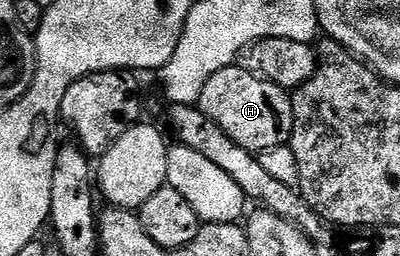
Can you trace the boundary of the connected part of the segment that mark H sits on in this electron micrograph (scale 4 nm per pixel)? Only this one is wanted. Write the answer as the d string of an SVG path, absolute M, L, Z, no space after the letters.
M235 63L224 71L216 71L216 75L204 83L197 106L208 119L212 119L212 123L216 123L216 127L220 127L220 131L224 131L224 135L228 135L228 139L257 155L289 142L294 126L294 108L290 99L287 90L244 71L241 64Z

